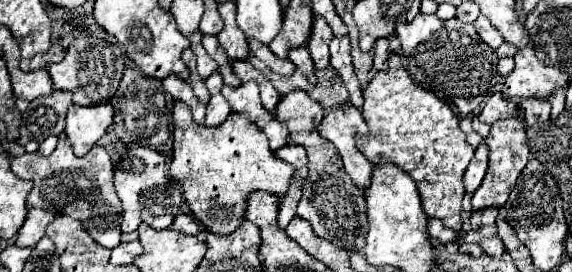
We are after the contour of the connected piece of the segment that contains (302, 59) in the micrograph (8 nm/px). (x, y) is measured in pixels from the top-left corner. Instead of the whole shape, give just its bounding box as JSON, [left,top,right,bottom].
[289,46,315,82]

